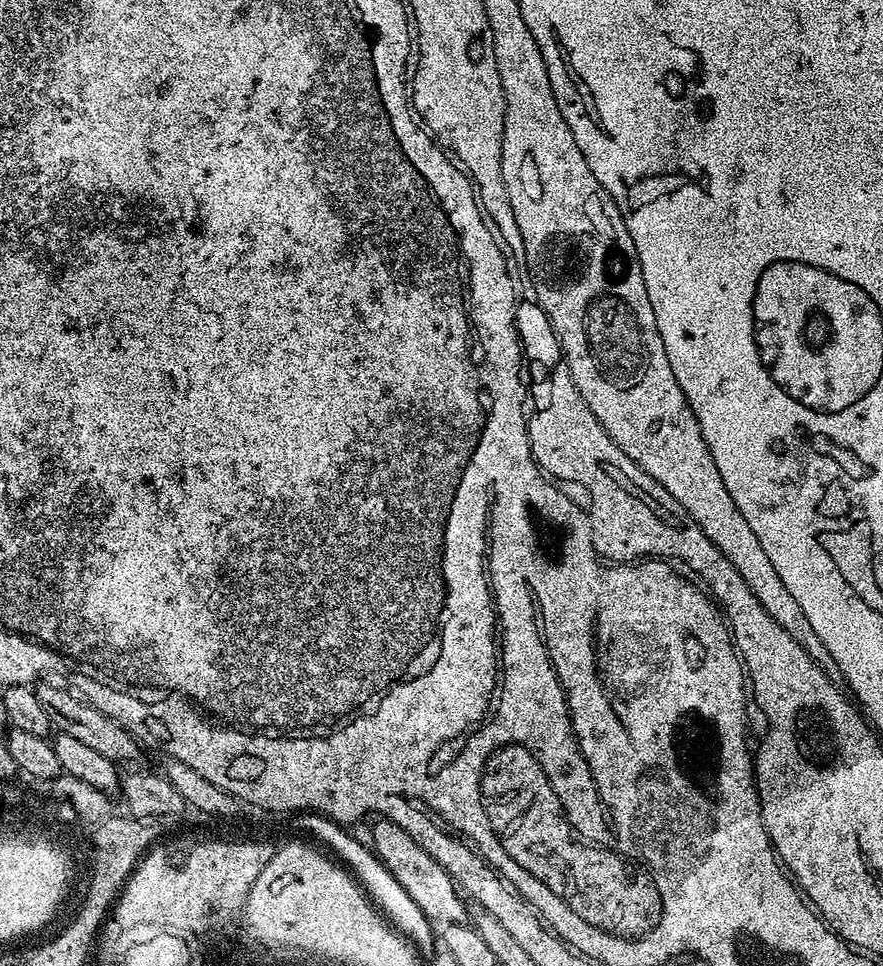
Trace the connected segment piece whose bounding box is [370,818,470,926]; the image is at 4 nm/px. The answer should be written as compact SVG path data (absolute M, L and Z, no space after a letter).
M380 818L375 821L372 828L372 840L370 847L376 853L378 859L384 864L386 870L398 880L399 885L414 898L422 912L436 926L447 924L463 924L469 919L469 905L464 905L465 897L461 889L457 888L456 881L450 878L450 874L402 826L387 818Z

